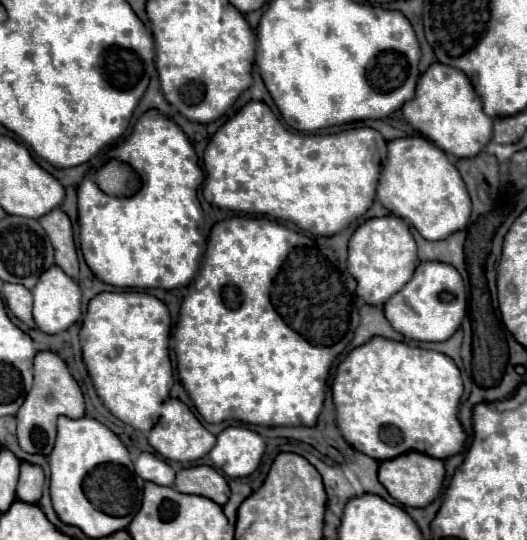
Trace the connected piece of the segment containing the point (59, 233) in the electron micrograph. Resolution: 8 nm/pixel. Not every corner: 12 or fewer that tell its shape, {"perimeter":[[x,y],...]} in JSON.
{"perimeter":[[67,213],[43,215],[39,223],[55,249],[55,263],[79,275],[73,229]]}

